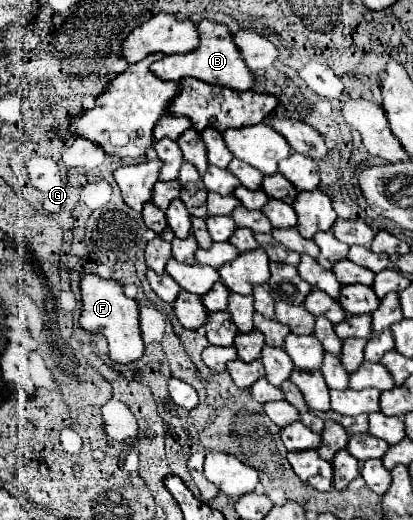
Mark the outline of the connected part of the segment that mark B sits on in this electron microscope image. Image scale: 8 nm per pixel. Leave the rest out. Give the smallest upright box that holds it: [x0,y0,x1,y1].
[150,19,254,91]

